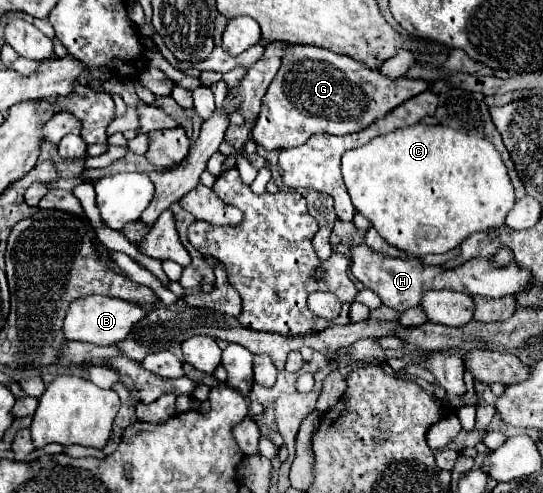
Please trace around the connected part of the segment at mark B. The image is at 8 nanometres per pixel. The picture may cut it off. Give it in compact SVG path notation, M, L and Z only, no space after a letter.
M85 296L85 298L79 298L71 304L71 308L65 316L63 332L65 332L67 340L109 346L109 344L121 342L121 338L127 338L127 334L133 330L133 326L146 315L147 308L127 302L127 300L105 298L105 296Z

